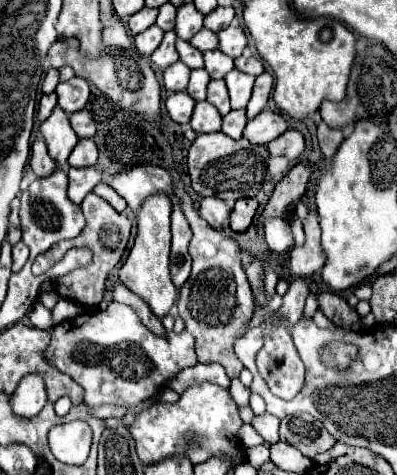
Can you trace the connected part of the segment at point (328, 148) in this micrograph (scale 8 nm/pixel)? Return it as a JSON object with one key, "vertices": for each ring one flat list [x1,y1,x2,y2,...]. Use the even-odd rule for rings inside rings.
{"vertices":[[324,120,318,124,318,142,320,142,322,154,326,156,326,160,330,160,334,156,334,152,342,140,344,140,344,136,342,136,340,128,330,128]]}

